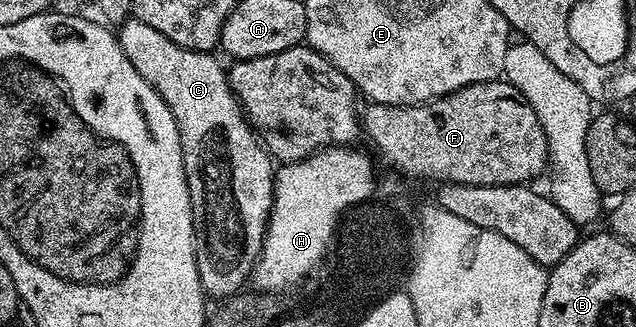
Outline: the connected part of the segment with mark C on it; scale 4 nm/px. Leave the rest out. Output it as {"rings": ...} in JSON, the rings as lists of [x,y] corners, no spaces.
{"rings":[[[134,16],[118,26],[118,40],[126,59],[134,63],[134,71],[138,71],[138,75],[142,75],[142,79],[146,79],[146,83],[150,83],[150,87],[162,95],[166,107],[170,107],[170,115],[174,115],[182,143],[182,163],[192,204],[198,279],[209,298],[231,298],[245,288],[251,278],[252,268],[256,266],[264,249],[264,232],[268,229],[268,216],[272,213],[276,182],[274,158],[261,145],[259,137],[249,125],[244,110],[232,93],[225,66],[220,66],[212,53],[178,47],[178,43],[166,39],[166,35],[154,31],[154,27],[142,23],[142,19]]]}

